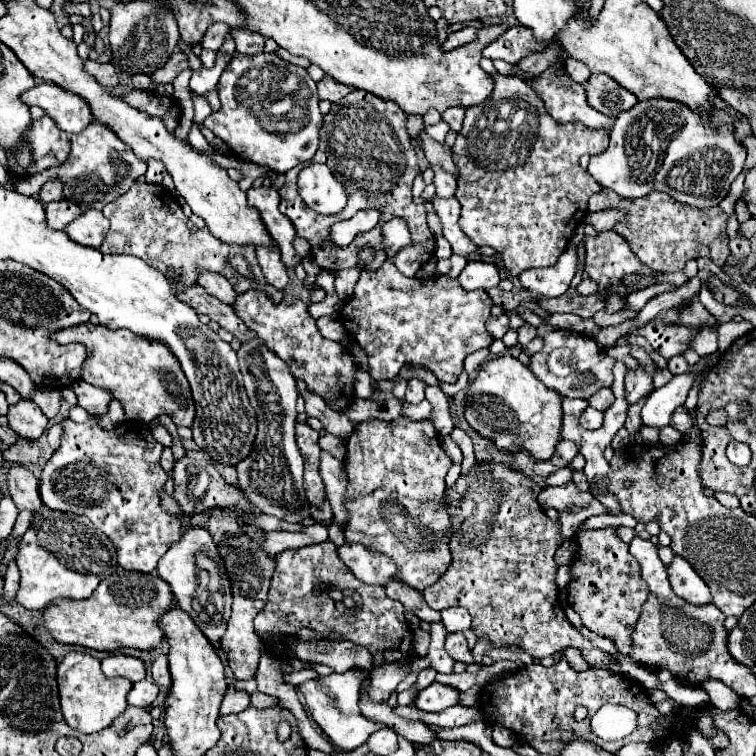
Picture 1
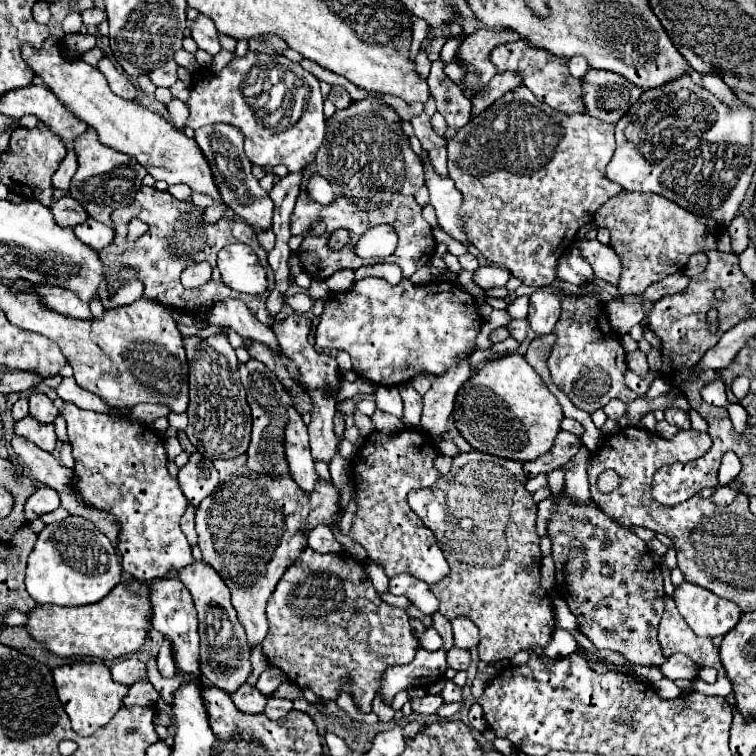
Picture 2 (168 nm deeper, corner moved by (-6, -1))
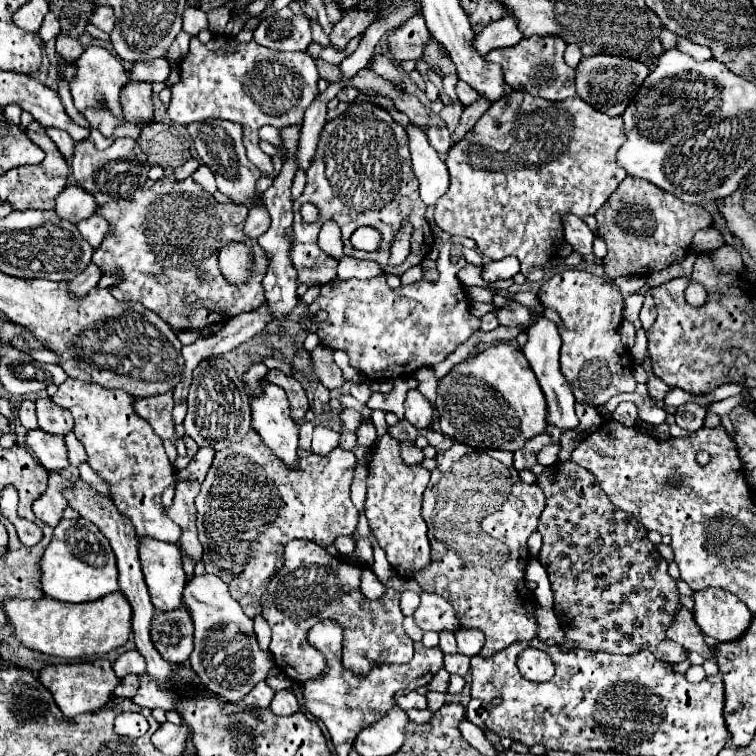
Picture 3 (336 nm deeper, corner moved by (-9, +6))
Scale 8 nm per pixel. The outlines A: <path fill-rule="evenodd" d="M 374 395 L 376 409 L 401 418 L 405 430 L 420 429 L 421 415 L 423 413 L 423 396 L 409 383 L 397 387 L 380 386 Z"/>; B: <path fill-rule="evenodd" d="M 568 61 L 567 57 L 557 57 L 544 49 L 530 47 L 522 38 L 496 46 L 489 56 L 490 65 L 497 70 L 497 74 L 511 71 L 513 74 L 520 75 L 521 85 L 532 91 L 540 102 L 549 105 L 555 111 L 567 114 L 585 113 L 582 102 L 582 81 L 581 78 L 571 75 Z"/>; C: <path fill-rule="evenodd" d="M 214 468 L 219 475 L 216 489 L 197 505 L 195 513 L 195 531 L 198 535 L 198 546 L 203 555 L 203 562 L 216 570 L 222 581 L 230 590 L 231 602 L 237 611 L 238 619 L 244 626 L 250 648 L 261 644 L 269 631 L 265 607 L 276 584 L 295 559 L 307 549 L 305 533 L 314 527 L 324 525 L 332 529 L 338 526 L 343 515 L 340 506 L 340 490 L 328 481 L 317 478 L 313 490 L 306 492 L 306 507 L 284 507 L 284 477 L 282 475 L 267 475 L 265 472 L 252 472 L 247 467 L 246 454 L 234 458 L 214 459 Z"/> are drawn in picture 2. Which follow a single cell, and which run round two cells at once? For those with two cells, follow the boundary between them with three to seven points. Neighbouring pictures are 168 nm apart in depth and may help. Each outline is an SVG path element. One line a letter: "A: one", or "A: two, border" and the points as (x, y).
A: two, border (397, 387), (400, 401), (403, 404), (401, 417)
B: one
C: one

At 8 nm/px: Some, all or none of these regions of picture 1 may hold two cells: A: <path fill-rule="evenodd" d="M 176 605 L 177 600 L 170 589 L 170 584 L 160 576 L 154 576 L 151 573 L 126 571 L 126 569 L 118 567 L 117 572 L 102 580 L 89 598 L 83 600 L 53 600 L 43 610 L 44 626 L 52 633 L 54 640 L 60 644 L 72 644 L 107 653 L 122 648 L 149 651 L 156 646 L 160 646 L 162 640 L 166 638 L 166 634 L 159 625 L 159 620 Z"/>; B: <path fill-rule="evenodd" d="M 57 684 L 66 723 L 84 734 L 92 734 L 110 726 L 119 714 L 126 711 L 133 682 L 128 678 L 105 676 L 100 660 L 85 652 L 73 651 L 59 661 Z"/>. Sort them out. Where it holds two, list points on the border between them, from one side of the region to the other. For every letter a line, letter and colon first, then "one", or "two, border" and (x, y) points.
A: one
B: one

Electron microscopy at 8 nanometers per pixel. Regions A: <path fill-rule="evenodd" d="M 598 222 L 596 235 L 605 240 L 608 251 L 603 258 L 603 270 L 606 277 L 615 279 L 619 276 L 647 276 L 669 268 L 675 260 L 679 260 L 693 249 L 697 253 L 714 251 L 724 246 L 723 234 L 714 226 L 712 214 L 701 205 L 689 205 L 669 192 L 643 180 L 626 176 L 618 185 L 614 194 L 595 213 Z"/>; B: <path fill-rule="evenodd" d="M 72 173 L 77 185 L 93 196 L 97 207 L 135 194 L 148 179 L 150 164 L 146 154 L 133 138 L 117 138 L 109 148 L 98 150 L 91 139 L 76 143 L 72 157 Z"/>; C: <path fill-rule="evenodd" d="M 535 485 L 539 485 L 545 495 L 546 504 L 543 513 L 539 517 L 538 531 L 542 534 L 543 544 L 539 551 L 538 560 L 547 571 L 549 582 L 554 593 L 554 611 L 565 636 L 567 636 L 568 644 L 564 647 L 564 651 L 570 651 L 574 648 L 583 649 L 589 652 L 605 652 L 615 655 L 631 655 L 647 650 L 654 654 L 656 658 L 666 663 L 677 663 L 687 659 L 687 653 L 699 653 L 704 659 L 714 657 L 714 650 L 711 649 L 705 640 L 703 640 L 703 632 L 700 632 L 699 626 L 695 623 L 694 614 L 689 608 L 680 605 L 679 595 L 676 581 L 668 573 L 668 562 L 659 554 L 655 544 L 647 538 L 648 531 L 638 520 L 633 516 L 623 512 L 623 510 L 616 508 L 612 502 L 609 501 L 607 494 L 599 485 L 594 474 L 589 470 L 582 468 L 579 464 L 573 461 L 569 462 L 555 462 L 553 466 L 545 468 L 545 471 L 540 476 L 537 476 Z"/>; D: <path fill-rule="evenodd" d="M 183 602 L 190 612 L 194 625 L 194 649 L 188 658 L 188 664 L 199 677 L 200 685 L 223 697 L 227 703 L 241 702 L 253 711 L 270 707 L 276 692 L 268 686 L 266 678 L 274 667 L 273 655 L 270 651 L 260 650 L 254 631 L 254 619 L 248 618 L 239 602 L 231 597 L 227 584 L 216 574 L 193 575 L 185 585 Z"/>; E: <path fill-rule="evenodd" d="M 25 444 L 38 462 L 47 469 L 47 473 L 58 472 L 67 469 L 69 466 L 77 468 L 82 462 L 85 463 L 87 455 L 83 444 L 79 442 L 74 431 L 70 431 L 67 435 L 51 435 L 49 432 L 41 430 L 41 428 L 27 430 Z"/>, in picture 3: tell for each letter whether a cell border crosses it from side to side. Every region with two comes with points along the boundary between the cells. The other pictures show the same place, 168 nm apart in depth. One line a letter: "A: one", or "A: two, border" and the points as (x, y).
A: two, border (711, 226), (701, 228), (692, 237), (691, 248)
B: one
C: two, border (680, 605), (674, 612), (674, 616), (665, 630), (665, 635), (677, 643), (686, 653)
D: two, border (265, 680), (259, 681), (241, 701)
E: two, border (64, 435), (63, 441), (70, 465)

